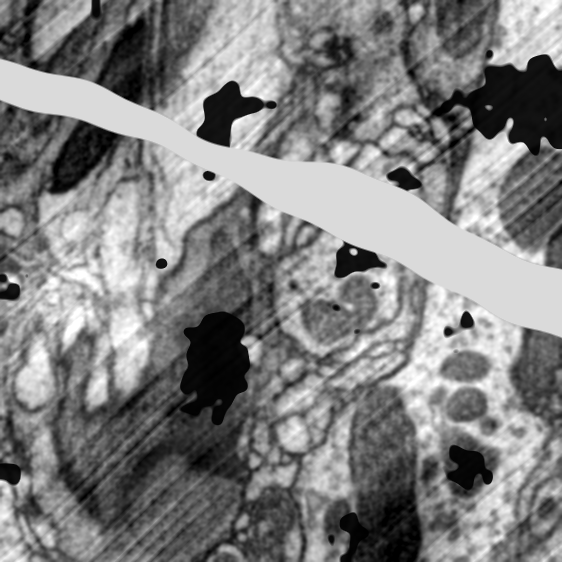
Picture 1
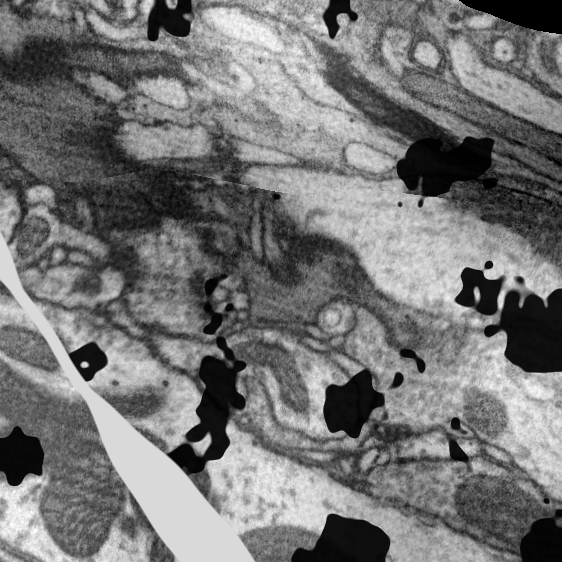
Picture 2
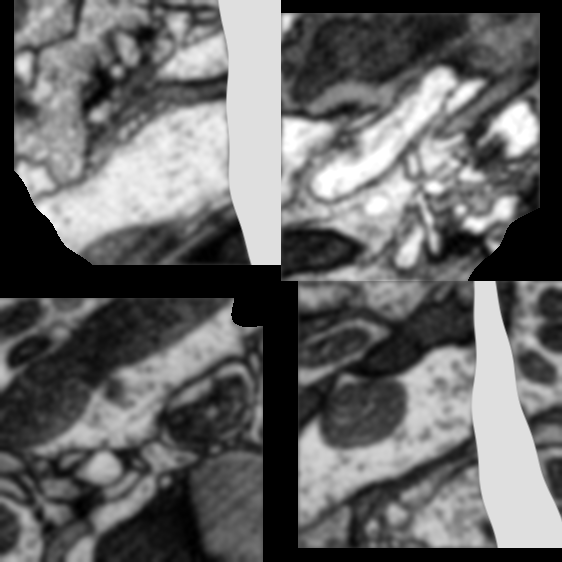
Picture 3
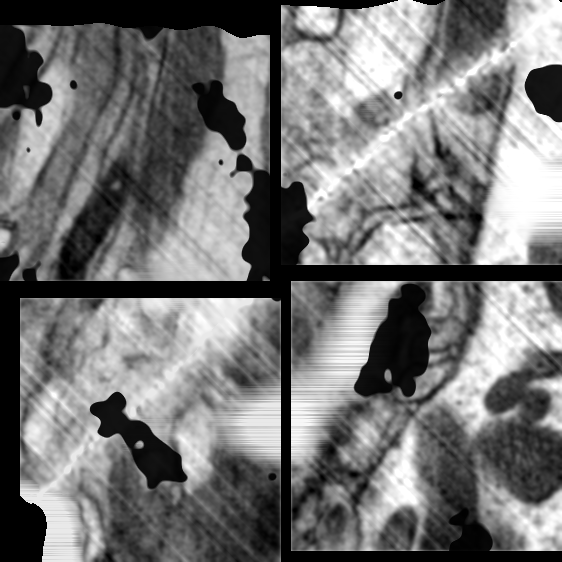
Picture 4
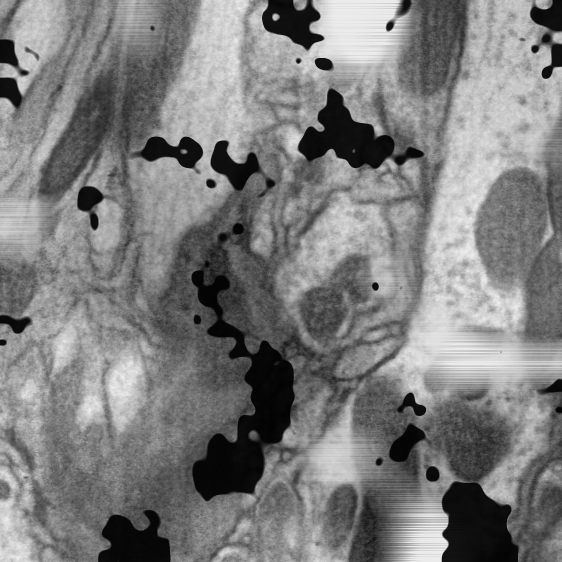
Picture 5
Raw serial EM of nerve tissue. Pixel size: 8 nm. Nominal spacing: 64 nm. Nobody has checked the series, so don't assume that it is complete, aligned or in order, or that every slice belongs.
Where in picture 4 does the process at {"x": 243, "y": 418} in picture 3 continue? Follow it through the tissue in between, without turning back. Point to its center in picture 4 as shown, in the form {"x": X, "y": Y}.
{"x": 337, "y": 536}

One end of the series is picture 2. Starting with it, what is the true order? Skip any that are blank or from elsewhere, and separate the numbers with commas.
2, 4, 5, 1, 3

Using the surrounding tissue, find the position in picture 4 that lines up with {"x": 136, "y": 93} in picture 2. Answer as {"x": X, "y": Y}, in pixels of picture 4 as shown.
{"x": 149, "y": 506}

